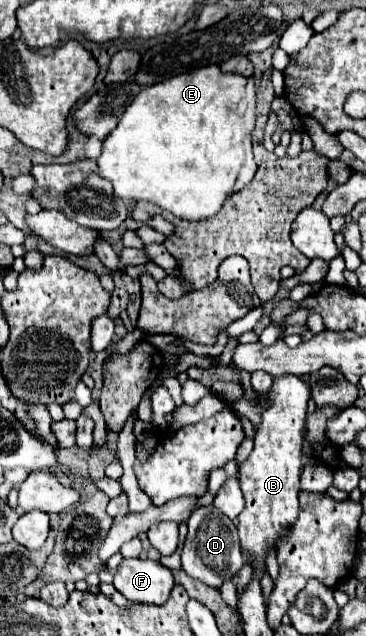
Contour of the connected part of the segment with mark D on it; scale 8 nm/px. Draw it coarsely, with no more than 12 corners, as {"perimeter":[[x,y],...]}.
{"perimeter":[[214,506],[188,520],[182,570],[212,588],[244,566],[238,532]]}

